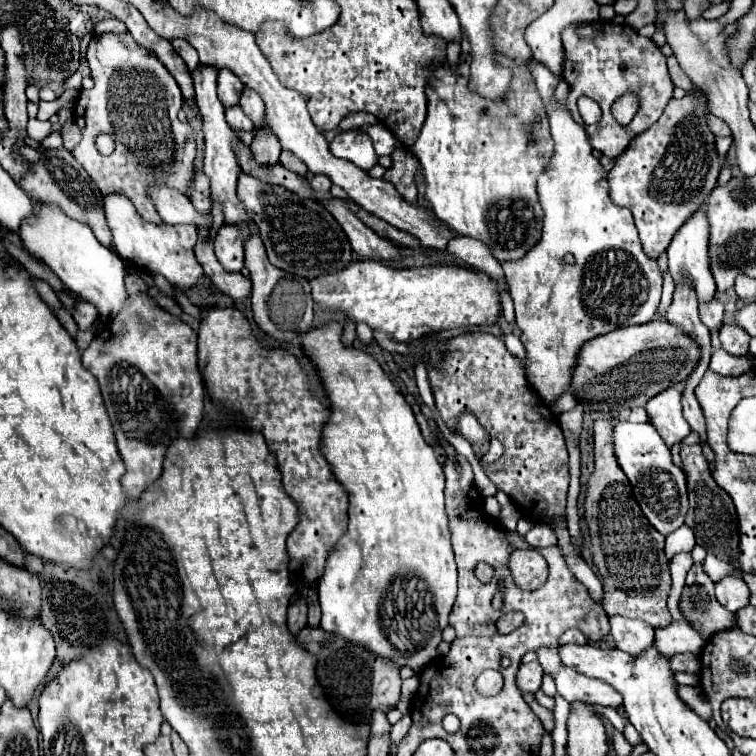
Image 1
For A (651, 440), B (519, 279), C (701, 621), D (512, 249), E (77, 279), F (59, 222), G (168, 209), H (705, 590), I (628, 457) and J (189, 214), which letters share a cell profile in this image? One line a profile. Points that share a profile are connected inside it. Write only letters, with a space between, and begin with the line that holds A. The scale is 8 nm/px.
A I
B
C H
D
E F
G J

